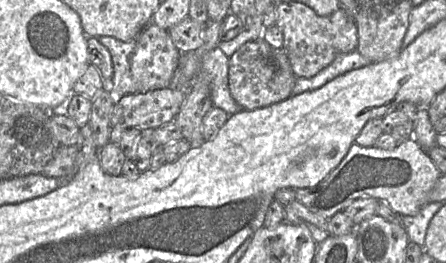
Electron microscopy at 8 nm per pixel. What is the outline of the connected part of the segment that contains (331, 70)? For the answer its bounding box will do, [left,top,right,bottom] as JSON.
[292,49,372,95]

